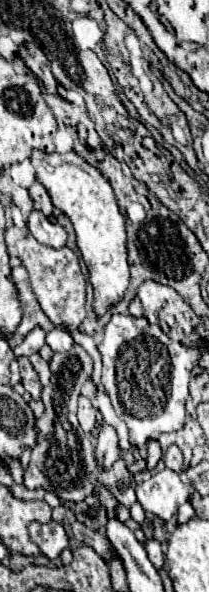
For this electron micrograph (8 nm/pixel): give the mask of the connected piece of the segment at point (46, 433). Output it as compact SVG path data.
M73 345L65 353L53 353L49 361L49 369L51 369L51 383L45 385L41 391L41 401L45 405L45 411L35 421L37 445L31 451L31 463L25 469L25 481L23 481L25 487L31 489L43 487L45 491L53 491L61 501L77 503L95 491L97 481L103 481L111 485L121 505L131 507L137 501L137 497L135 497L135 481L127 471L127 463L119 459L115 461L115 467L111 471L97 469L93 461L93 449L89 447L91 437L83 433L83 429L77 423L77 415L73 411L77 409L79 389L93 371L91 357L83 347Z

